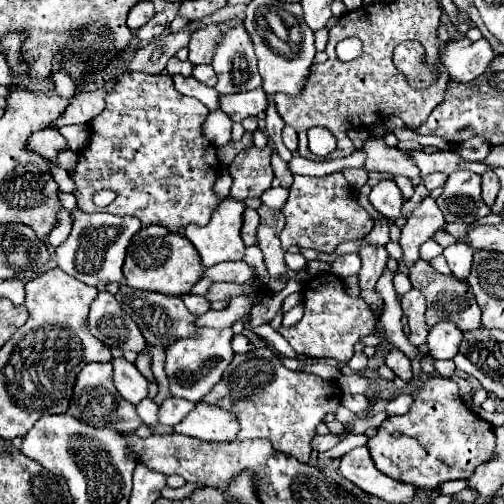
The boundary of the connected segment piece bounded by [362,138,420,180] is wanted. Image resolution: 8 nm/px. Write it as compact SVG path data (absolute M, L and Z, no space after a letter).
M368 138L362 144L362 150L366 154L364 168L368 172L388 172L388 174L402 174L410 180L416 180L420 176L420 170L412 160L408 160L408 152L402 152L398 148L386 146L384 138Z

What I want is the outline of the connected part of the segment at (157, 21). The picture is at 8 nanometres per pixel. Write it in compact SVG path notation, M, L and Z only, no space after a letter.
M158 12L154 14L152 20L148 20L142 28L136 30L136 38L138 40L144 40L144 42L150 42L154 38L158 38L166 28L166 14L164 12Z

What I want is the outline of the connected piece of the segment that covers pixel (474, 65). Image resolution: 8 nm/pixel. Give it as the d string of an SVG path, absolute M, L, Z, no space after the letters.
M468 38L448 40L438 54L440 64L446 68L450 80L460 84L484 74L490 60L494 58L494 52L484 38L480 38L478 42L470 42Z

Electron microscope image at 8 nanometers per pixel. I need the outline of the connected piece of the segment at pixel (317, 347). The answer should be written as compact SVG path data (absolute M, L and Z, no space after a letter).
M330 272L312 278L306 286L306 308L304 316L292 328L280 328L278 332L286 336L290 346L308 358L334 358L338 362L348 362L354 354L354 344L360 338L376 330L376 316L370 312L362 298L352 298L346 294L342 280Z

